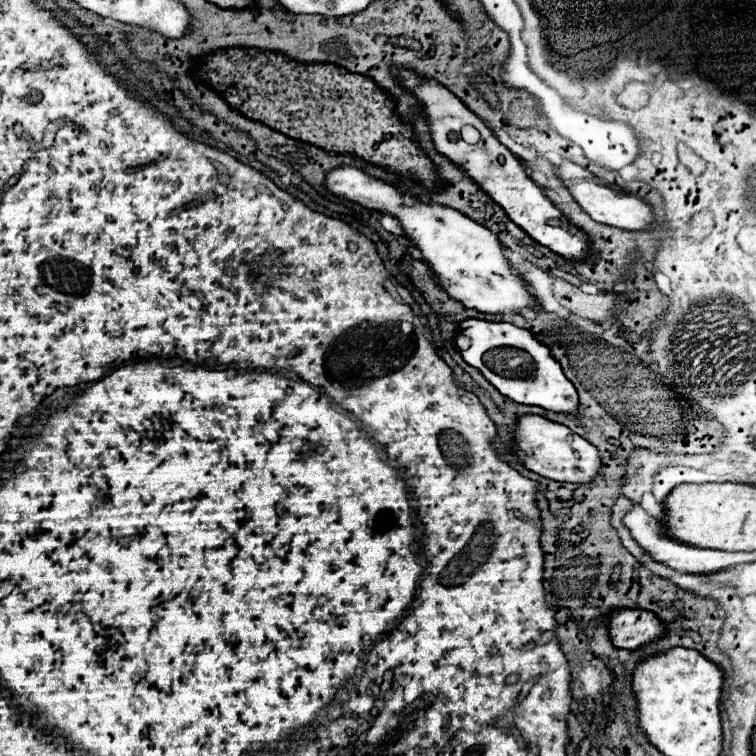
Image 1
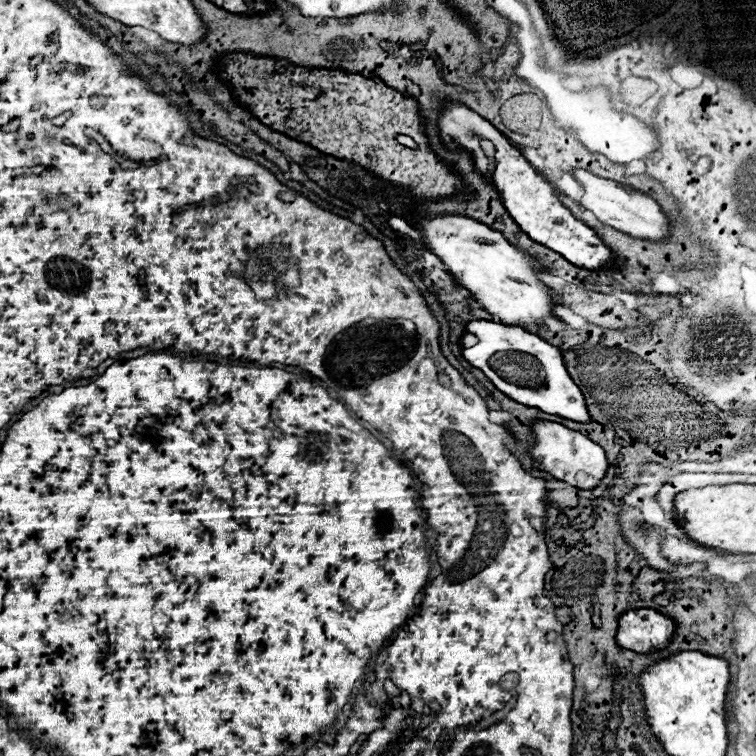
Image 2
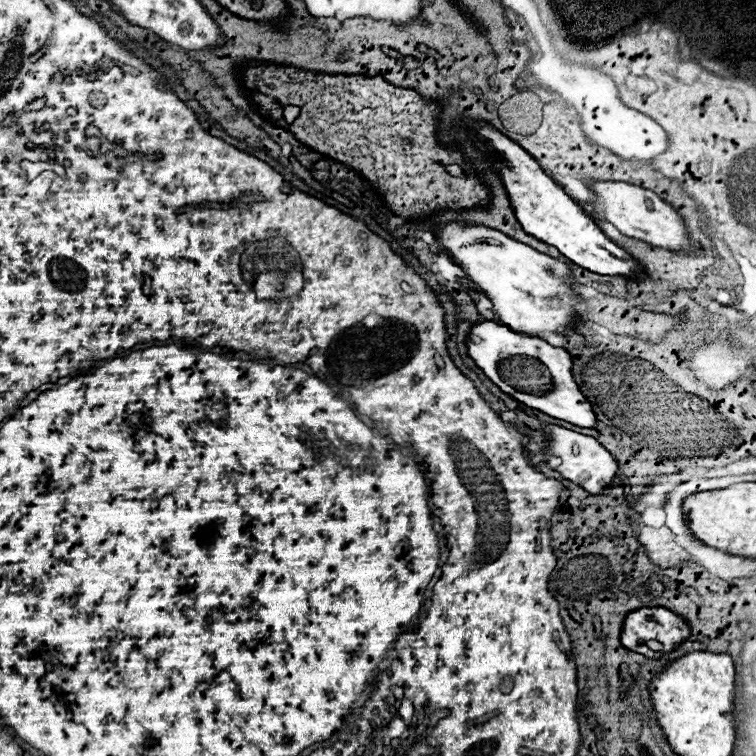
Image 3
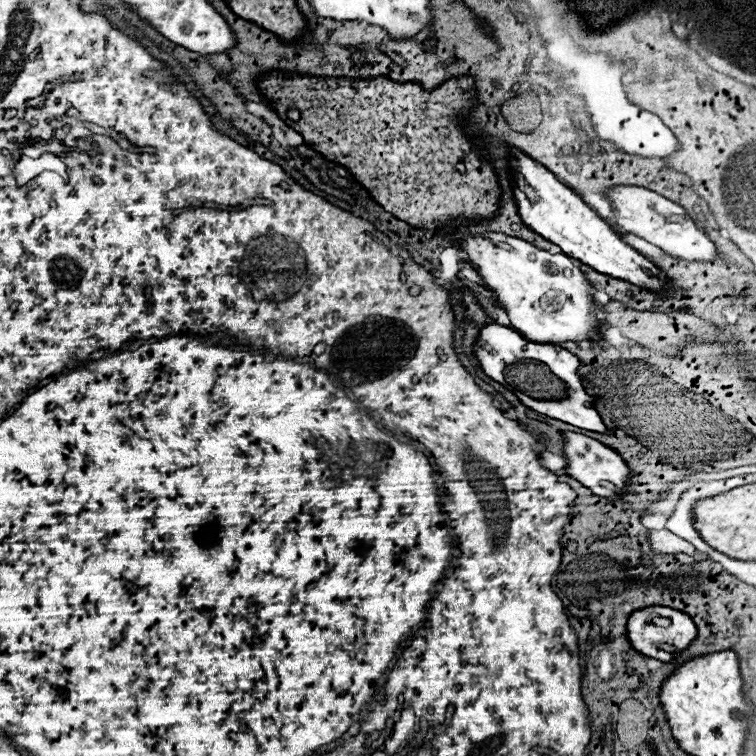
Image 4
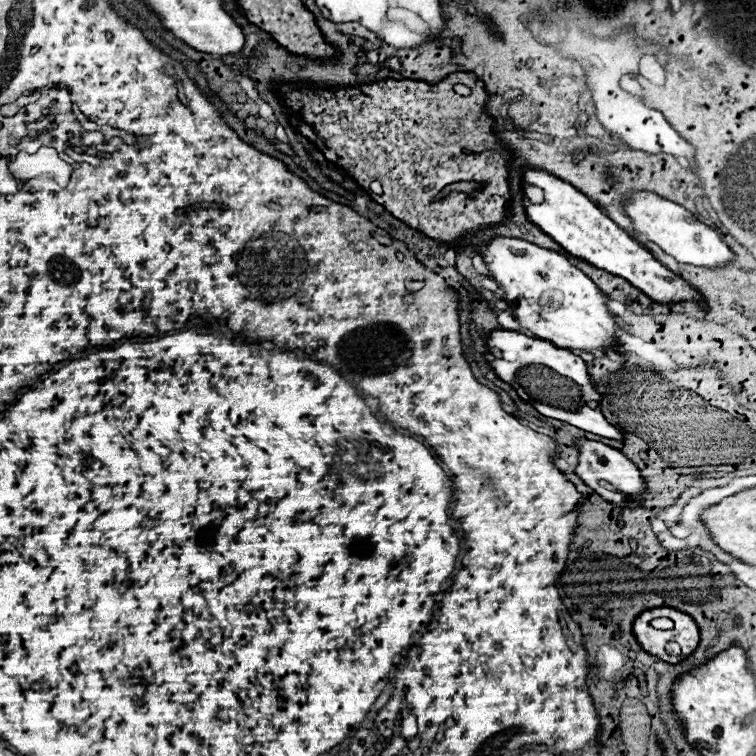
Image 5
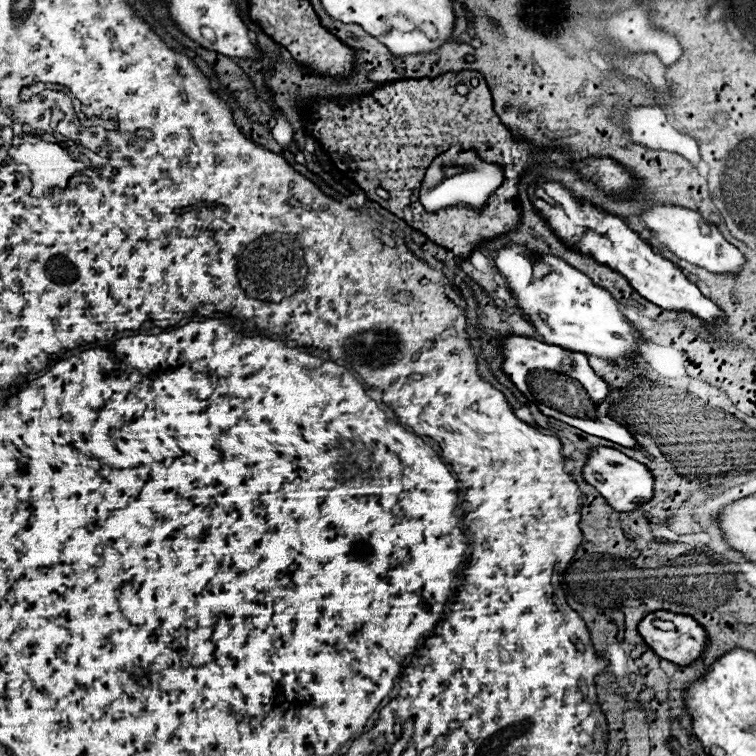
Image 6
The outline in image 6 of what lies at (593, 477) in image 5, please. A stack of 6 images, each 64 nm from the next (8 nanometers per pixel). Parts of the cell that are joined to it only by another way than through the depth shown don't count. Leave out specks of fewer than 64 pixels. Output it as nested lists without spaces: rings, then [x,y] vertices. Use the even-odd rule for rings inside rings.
[[[600,446],[598,450],[592,450],[582,476],[588,484],[592,484],[604,498],[606,502],[616,510],[616,512],[632,512],[638,506],[646,504],[654,496],[654,476],[652,472],[636,462],[634,458],[628,458],[626,454],[614,450],[614,448],[604,448]]]

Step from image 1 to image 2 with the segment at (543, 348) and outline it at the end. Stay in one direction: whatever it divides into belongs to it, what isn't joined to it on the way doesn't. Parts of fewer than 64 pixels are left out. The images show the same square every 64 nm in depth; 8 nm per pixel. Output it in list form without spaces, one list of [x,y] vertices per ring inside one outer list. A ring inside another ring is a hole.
[[[474,320],[466,326],[466,330],[468,334],[474,334],[478,342],[464,352],[464,358],[472,366],[480,368],[486,374],[486,378],[508,398],[566,420],[582,424],[590,422],[584,396],[566,372],[564,356],[556,346],[544,342],[536,334],[530,334],[522,328],[490,320]]]

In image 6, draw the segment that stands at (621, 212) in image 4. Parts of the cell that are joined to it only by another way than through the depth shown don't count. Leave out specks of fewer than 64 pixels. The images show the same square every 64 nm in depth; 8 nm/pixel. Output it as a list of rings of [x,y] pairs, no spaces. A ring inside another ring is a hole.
[[[652,206],[652,208],[644,210],[642,218],[646,220],[652,234],[662,244],[666,244],[666,248],[670,252],[674,252],[680,260],[688,260],[688,262],[692,262],[696,266],[702,266],[702,268],[706,268],[710,272],[720,272],[720,274],[738,272],[746,264],[744,254],[736,246],[726,242],[724,236],[720,234],[720,230],[714,224],[708,224],[694,210],[680,208],[680,206]]]

